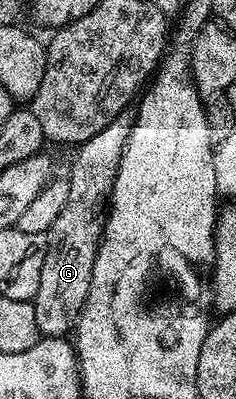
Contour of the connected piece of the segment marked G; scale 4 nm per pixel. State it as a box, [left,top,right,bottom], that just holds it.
[32,113,131,337]

